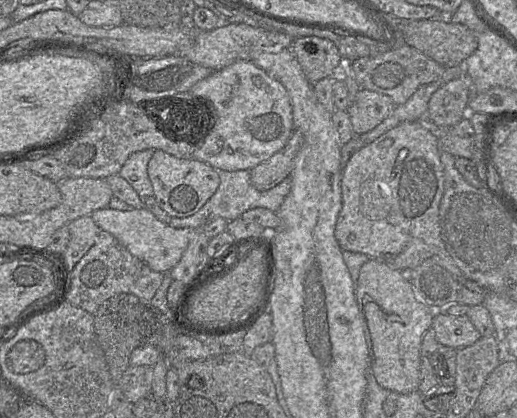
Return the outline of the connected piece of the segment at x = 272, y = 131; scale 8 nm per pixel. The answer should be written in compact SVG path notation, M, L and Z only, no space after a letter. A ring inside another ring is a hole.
M237 60L223 69L213 70L189 91L194 97L200 97L197 102L208 108L213 119L213 128L207 131L200 107L196 106L198 110L195 115L198 117L201 130L193 141L192 158L205 162L214 169L250 170L280 151L294 131L292 105L287 90L251 60Z

